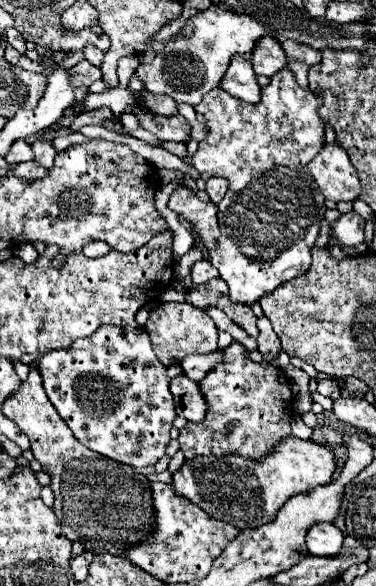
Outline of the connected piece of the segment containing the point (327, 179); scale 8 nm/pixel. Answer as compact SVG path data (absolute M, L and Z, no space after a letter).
M337 142L325 144L321 152L309 162L309 170L327 200L343 202L359 198L359 176L349 162L347 152Z

